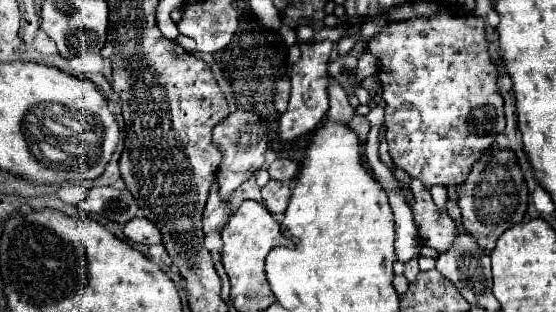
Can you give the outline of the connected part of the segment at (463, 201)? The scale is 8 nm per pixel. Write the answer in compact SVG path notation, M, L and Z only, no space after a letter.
M499 147L487 149L473 165L463 185L457 187L457 195L459 195L457 203L463 213L461 223L485 251L493 251L497 237L505 233L505 229L511 229L513 225L521 223L529 207L529 191L523 179L523 171L511 149Z

